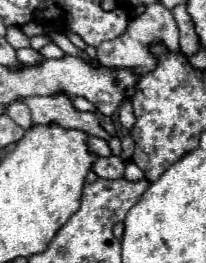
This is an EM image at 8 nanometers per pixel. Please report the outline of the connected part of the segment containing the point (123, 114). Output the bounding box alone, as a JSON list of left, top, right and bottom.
[118,98,136,130]

